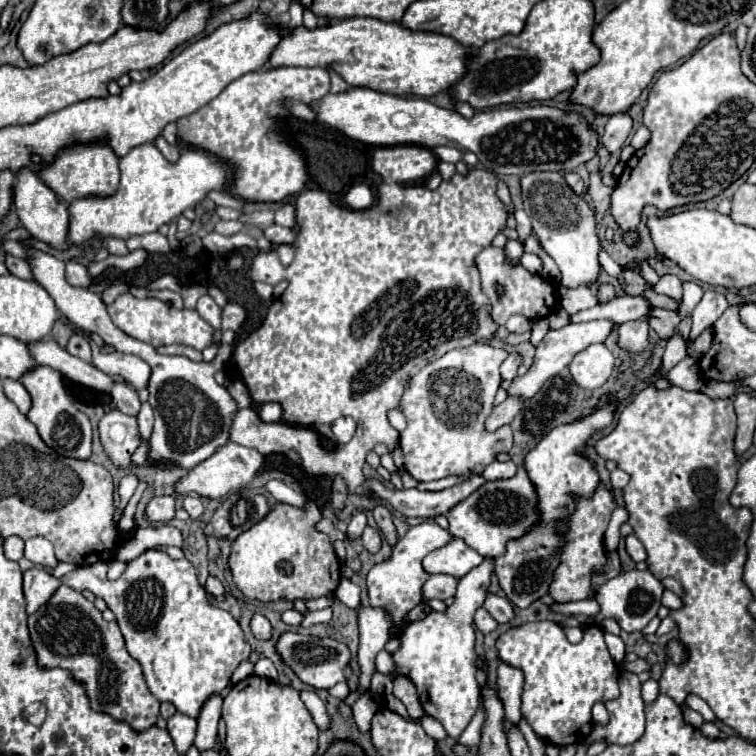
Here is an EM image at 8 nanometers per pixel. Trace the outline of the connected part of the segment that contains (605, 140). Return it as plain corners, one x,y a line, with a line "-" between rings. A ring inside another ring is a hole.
614,114
610,116
606,130
602,134
602,144
610,150
616,152
622,148
622,144
626,142
626,138
632,132
632,118
628,114

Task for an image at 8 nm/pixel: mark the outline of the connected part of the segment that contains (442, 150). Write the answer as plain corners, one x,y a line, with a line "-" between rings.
438,146
434,148
434,151
440,160
453,164
461,161
463,156
463,152
460,152
460,150
456,150
456,148
448,146

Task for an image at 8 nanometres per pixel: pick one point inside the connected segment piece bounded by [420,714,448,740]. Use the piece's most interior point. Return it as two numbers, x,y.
432,727

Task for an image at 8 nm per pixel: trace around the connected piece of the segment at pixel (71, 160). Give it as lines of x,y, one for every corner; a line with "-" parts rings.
78,144
72,148
64,148
52,164
48,164
42,172
38,172
40,180
52,188
66,204
74,202
76,198
106,198
112,196
118,188
118,156
112,152
110,146
96,146
96,144

